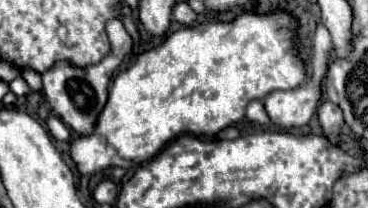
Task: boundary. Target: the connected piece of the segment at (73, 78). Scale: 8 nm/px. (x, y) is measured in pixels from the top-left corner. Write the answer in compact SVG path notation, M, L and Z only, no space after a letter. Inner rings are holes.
M111 19L107 23L107 37L109 37L109 43L111 43L109 55L101 63L89 65L87 71L77 71L69 63L57 63L53 69L43 73L45 99L49 101L55 115L59 115L59 119L65 125L69 125L73 131L77 131L79 135L91 135L95 131L97 119L99 119L99 115L101 115L101 111L107 103L107 89L109 89L111 73L115 71L115 67L123 61L123 57L133 47L133 39L131 39L131 35L127 33L127 29L123 27L123 23L119 19Z

